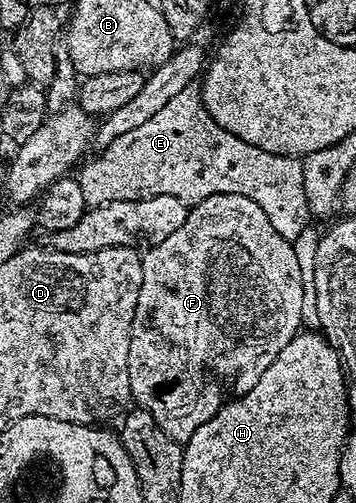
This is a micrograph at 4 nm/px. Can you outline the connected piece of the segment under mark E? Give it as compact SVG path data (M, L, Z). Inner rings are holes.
M193 87L179 91L179 95L168 101L156 115L151 115L147 123L119 135L119 139L104 146L100 152L98 157L90 156L80 166L81 174L77 177L77 185L81 188L80 200L89 207L106 205L112 201L151 199L155 196L171 196L182 201L186 207L192 207L213 195L243 195L251 199L251 203L259 205L271 227L275 227L277 234L290 243L296 242L296 237L305 229L305 217L310 216L303 195L301 161L295 157L267 153L254 145L248 145L244 136L237 134L236 137L233 131L220 129L203 116L198 90Z

